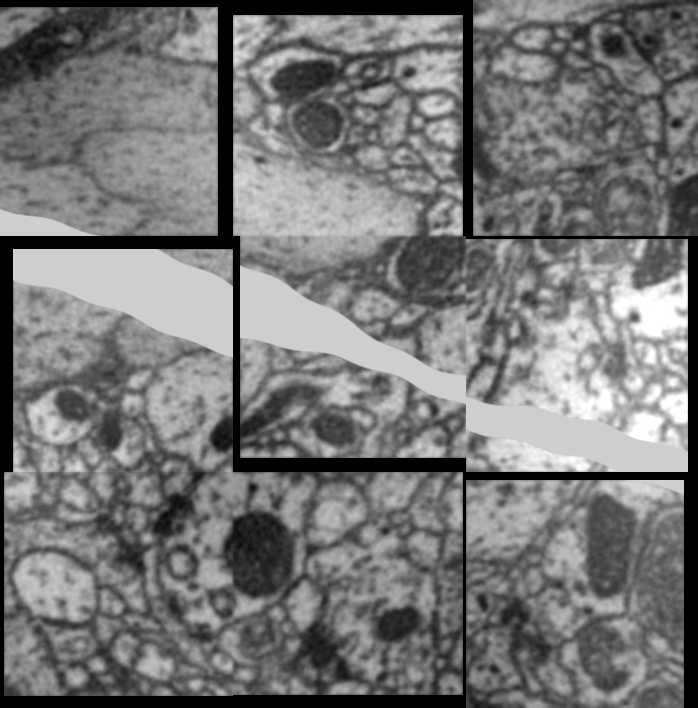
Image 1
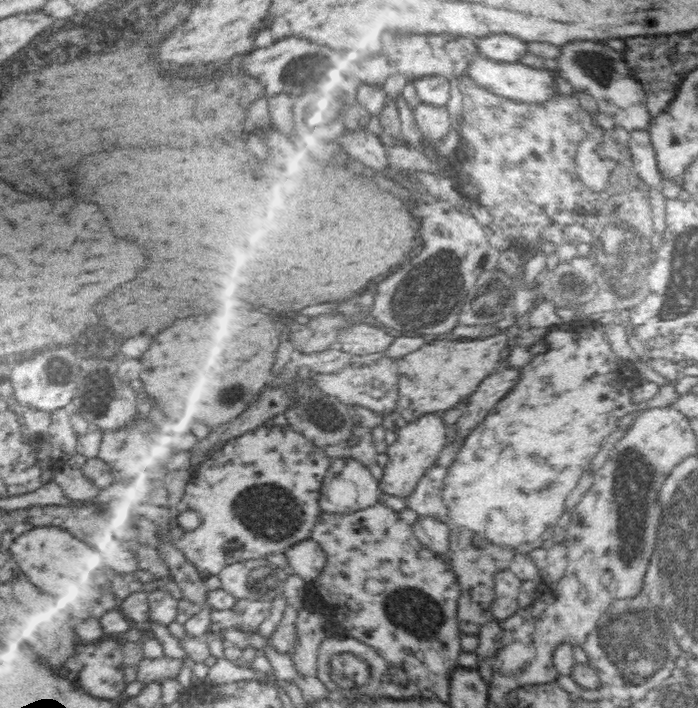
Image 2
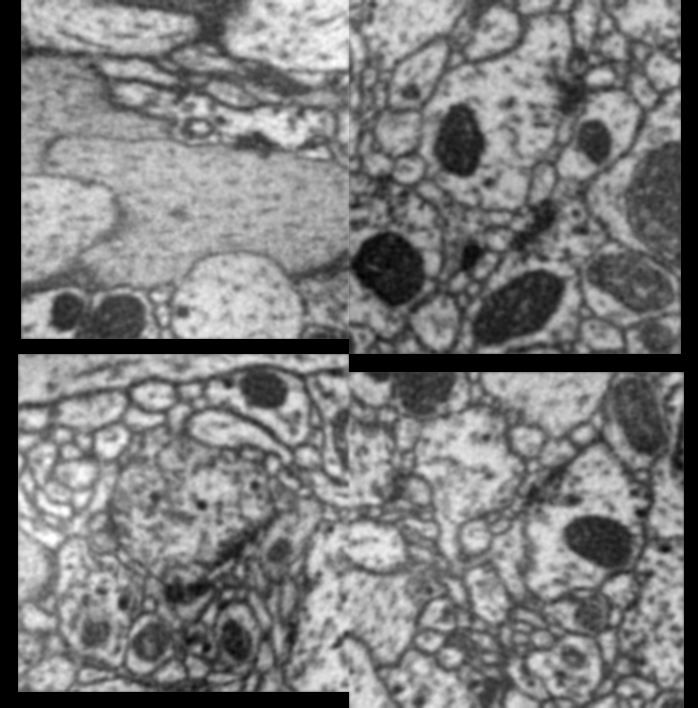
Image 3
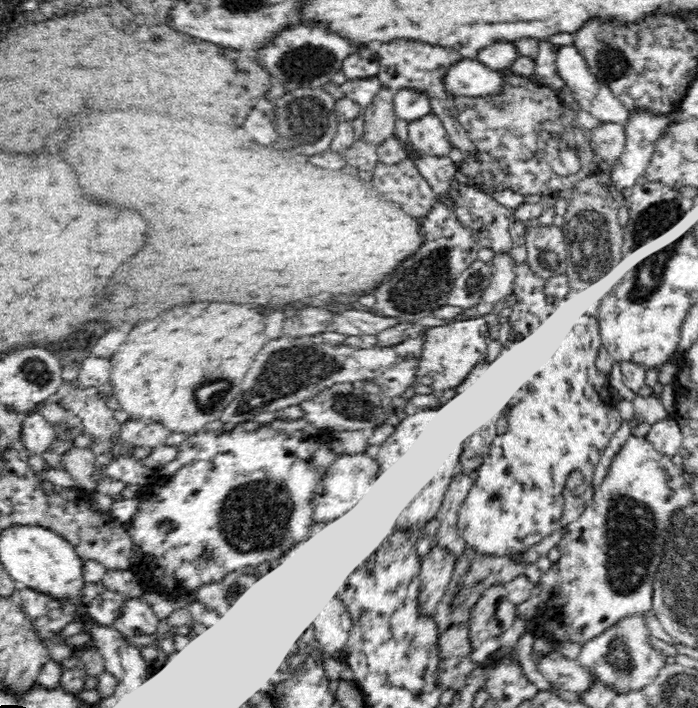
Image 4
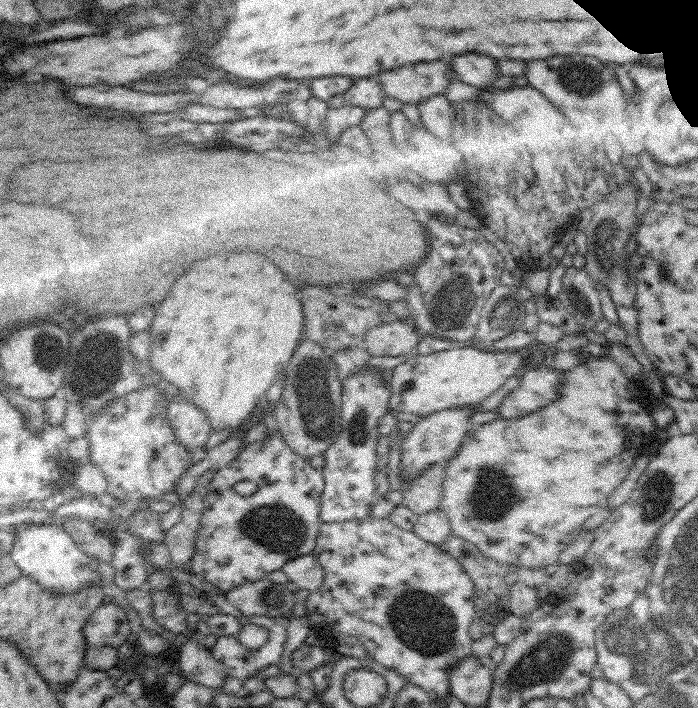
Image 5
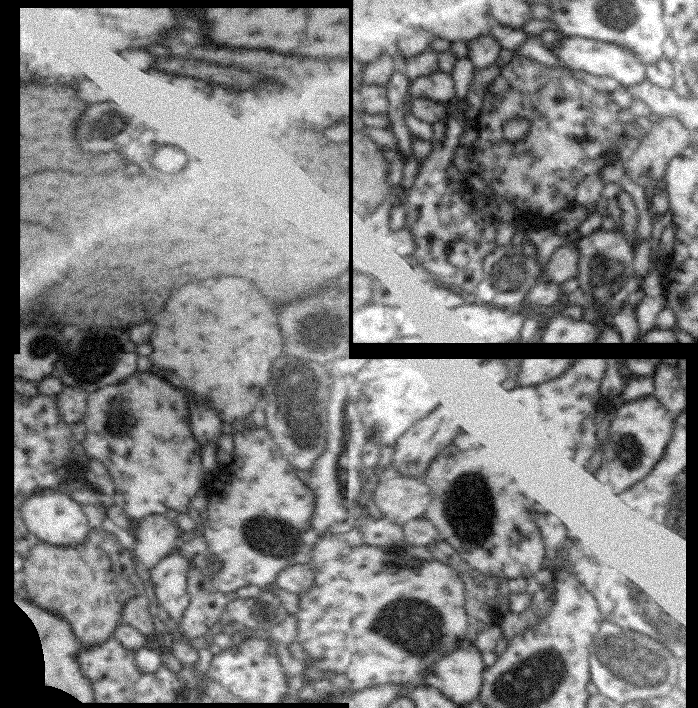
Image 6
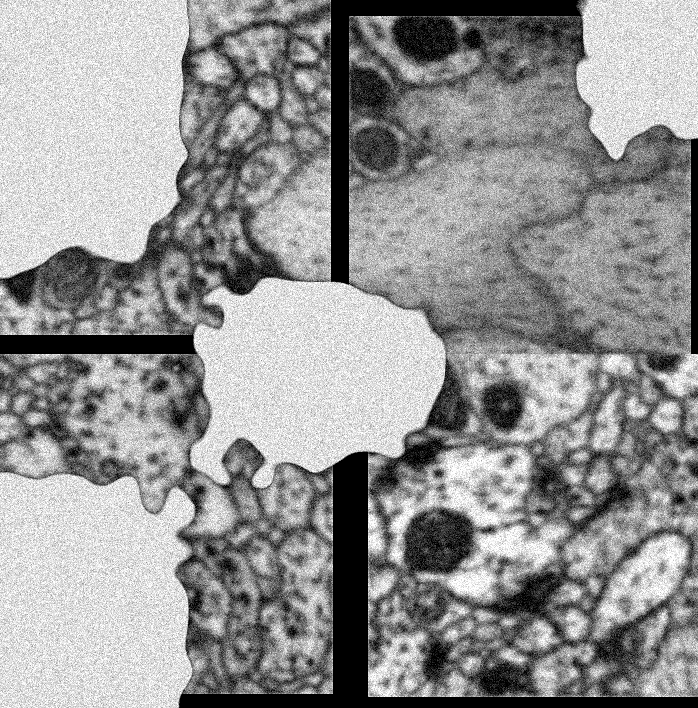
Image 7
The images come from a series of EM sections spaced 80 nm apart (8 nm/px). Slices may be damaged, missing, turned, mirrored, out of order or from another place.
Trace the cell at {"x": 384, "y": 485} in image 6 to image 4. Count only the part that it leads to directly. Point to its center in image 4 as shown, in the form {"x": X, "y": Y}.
{"x": 450, "y": 509}

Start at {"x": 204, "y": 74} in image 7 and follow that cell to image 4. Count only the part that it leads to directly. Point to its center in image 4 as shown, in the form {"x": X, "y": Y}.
{"x": 471, "y": 79}

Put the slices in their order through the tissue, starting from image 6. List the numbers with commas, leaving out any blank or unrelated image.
6, 3, 5, 2, 1, 4, 7

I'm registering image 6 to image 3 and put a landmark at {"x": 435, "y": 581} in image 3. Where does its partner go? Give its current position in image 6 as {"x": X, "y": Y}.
{"x": 127, "y": 576}

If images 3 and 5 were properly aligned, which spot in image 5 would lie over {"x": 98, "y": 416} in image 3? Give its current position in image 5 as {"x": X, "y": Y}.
{"x": 424, "y": 85}

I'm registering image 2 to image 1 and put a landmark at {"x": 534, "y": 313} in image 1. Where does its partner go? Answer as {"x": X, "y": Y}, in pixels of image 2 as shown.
{"x": 553, "y": 338}

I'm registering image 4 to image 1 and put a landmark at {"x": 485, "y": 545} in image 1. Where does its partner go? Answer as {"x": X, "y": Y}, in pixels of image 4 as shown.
{"x": 511, "y": 537}

